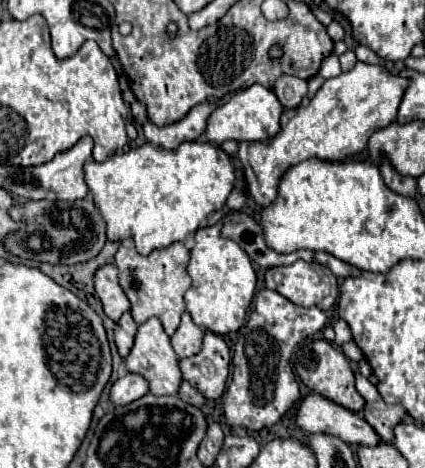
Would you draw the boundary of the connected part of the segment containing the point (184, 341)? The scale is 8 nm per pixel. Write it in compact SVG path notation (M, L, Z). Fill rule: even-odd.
M185 312L177 332L171 336L171 344L173 344L173 348L175 348L179 358L189 358L189 356L193 356L193 354L197 354L201 350L203 336L205 336L203 328L199 328L191 320L189 312Z

